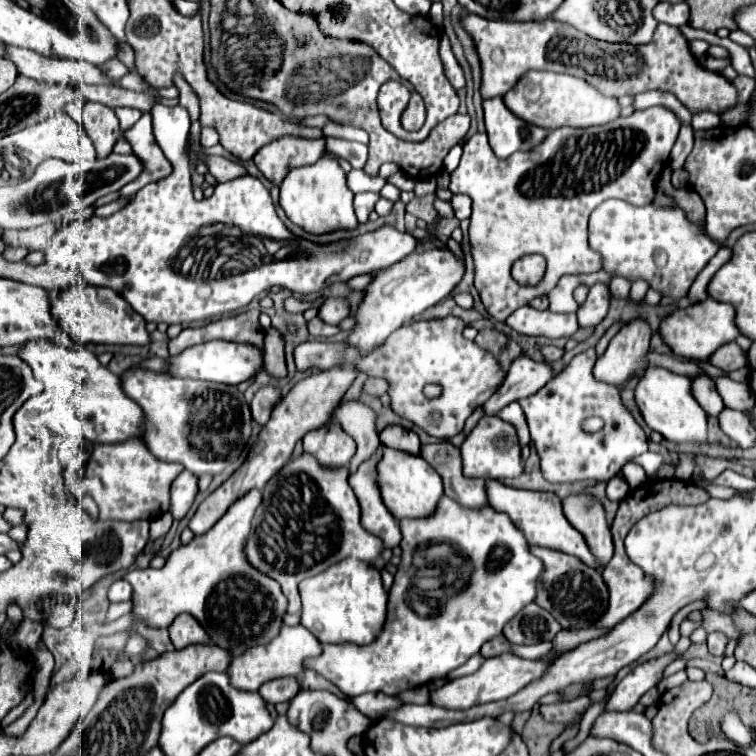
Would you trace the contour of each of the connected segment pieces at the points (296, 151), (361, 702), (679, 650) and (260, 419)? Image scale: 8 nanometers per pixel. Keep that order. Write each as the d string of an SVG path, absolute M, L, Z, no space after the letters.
M280 137L254 155L260 173L274 185L280 185L290 169L312 165L324 153L324 139Z
M368 693L368 695L360 695L360 697L354 697L350 699L350 703L362 711L366 717L368 715L378 715L380 711L388 711L390 707L400 707L402 703L394 697L388 697L388 695L382 695L382 693Z
M682 637L676 643L672 653L666 653L662 657L656 657L656 659L636 665L610 693L606 711L630 711L648 689L658 685L666 665L670 665L674 659L678 659L688 647L690 647L690 639Z
M264 387L264 389L260 389L254 395L252 403L250 403L252 419L256 423L260 423L260 425L266 425L268 419L270 419L270 411L278 403L278 399L280 399L280 389L278 387Z

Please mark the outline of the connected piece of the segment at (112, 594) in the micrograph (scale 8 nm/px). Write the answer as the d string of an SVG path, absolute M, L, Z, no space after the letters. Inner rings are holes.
M124 579L116 581L116 583L108 589L108 599L110 599L112 603L116 603L116 601L128 601L130 597L132 597L132 587L130 587L130 583L124 581Z

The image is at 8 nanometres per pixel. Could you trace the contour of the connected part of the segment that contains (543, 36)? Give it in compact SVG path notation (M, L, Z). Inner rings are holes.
M464 13L460 15L460 25L472 37L480 59L482 99L506 95L506 91L510 91L528 69L548 69L580 77L606 97L636 95L652 89L670 91L688 107L692 115L700 111L724 113L738 103L736 87L724 75L702 67L692 55L688 41L678 27L666 23L658 25L658 37L654 37L650 43L626 43L626 51L622 51L622 47L618 49L618 45L606 45L590 39L584 33L578 33L574 27L554 19L540 23L504 23Z

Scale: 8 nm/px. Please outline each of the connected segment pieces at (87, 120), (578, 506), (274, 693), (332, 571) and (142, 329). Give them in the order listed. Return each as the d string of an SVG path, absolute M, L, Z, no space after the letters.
M86 101L84 105L84 129L96 147L98 159L104 159L104 155L110 155L112 147L122 135L114 109L92 101Z
M570 495L562 501L562 505L570 525L584 535L584 541L588 543L592 555L600 559L602 571L614 553L612 535L604 517L604 507L594 497L588 495Z
M284 677L284 679L272 679L268 683L264 683L264 687L260 687L260 697L266 703L282 703L282 701L290 701L296 697L296 693L300 691L300 683L296 677Z
M344 559L344 561L328 567L328 571L322 571L320 575L304 579L300 583L298 591L300 591L300 597L302 597L302 625L308 631L312 631L312 635L316 635L316 639L320 643L352 641L352 643L364 645L364 643L370 643L382 631L388 595L382 587L380 571L376 567L372 567L370 563L360 563L358 559Z
M78 279L76 285L66 287L50 297L52 317L58 327L68 333L76 343L106 343L106 345L146 345L150 343L146 321L132 311L132 307L110 287L86 285L84 279Z

